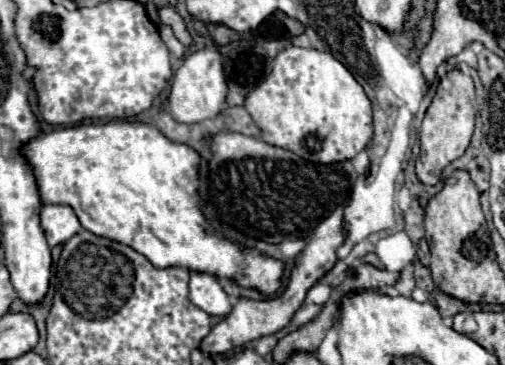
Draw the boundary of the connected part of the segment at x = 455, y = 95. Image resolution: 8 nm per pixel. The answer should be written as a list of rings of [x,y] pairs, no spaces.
[[[449,70],[425,112],[423,126],[419,132],[419,140],[421,140],[419,162],[421,164],[415,164],[415,170],[423,184],[437,184],[441,178],[441,170],[465,152],[465,148],[469,146],[471,136],[473,136],[473,126],[475,126],[473,80],[471,80],[471,76],[463,74],[461,70]]]

